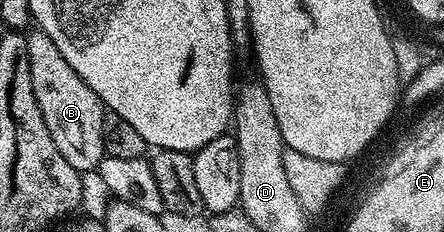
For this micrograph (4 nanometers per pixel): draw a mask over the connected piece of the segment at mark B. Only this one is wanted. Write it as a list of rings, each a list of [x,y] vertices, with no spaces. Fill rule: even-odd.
[[[35,27],[26,34],[27,50],[29,51],[29,79],[33,79],[33,95],[37,99],[37,107],[41,107],[41,119],[45,119],[45,127],[49,127],[49,135],[53,135],[53,143],[57,143],[57,151],[69,159],[69,163],[77,170],[98,170],[99,161],[104,157],[103,140],[101,139],[101,123],[105,106],[69,67],[65,55],[57,48],[57,43],[45,35],[45,31]]]

